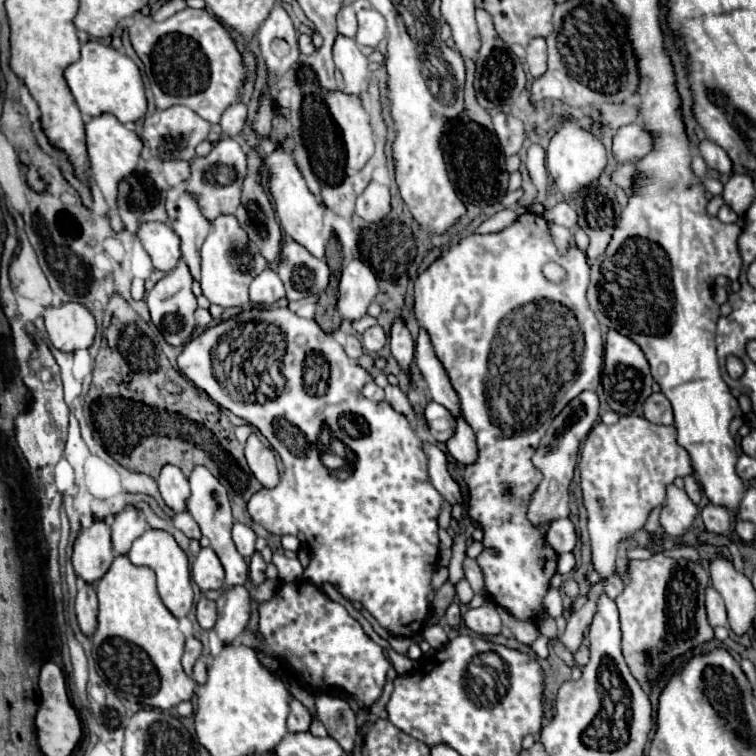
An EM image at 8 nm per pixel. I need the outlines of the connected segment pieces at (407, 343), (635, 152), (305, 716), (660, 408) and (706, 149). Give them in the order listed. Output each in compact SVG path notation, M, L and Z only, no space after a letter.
M398 318L393 322L389 338L391 354L398 362L401 370L411 378L409 364L414 359L415 342L402 318Z
M641 122L627 124L613 136L613 156L617 164L637 162L651 150L653 138L643 130Z
M291 698L291 702L289 702L289 716L287 716L289 732L309 730L309 724L311 724L311 712L297 698Z
M655 392L647 398L647 402L643 406L643 416L653 424L665 424L665 426L673 424L671 404L661 392Z
M703 140L699 144L699 150L701 150L701 156L705 158L709 168L713 168L713 170L717 170L719 174L725 174L725 176L733 174L733 164L731 164L727 152L723 148L719 148L715 142Z

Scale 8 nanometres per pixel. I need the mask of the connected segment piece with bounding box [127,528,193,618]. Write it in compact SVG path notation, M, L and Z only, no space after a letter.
M149 528L139 540L133 542L129 550L129 560L137 566L149 566L157 574L157 592L163 600L163 604L169 608L169 612L175 618L187 616L187 612L193 606L193 586L191 586L191 576L189 576L189 560L187 554L179 548L175 538L167 530L155 530Z

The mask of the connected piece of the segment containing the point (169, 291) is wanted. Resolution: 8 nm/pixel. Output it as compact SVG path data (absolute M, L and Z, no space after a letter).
M179 262L179 266L169 272L163 280L159 280L155 284L155 288L147 294L147 306L149 306L149 312L151 312L151 320L153 324L161 330L161 334L165 336L165 340L171 344L171 346L179 346L179 344L185 344L193 332L193 328L197 326L195 324L195 308L197 308L197 300L191 292L191 274L189 274L189 268Z

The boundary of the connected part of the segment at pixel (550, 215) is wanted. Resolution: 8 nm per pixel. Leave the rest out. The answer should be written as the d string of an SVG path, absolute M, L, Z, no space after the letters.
M561 200L551 210L547 210L543 216L547 220L555 222L555 224L565 226L565 228L575 228L577 226L577 212L575 212L575 208L571 206L569 200Z

